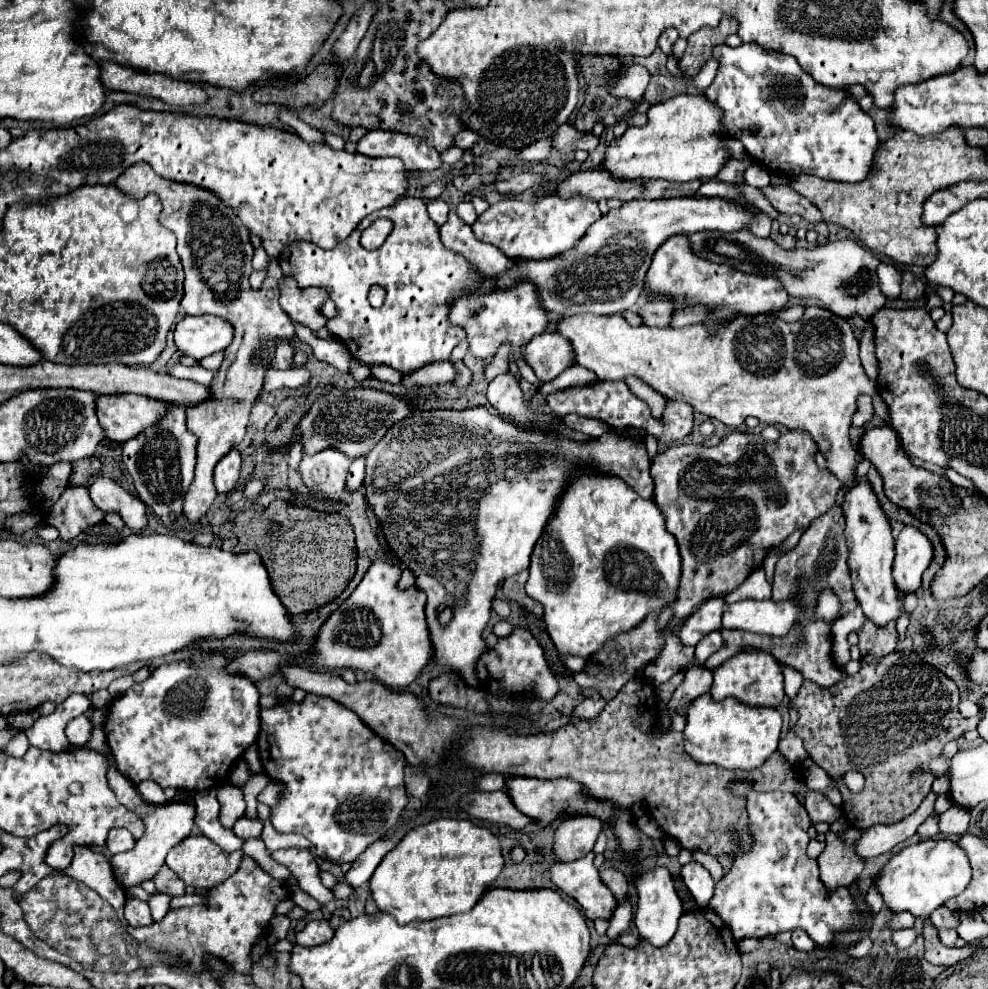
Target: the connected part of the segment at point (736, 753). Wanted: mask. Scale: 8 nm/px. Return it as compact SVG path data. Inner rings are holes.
M702 694L692 700L686 712L684 750L700 764L716 764L728 770L754 770L776 752L780 728L782 718L776 708L754 708L736 698L716 702L710 694Z

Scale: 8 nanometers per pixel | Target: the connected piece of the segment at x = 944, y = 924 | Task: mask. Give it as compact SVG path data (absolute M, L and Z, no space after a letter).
M940 906L936 912L932 912L930 922L940 930L940 928L956 928L958 926L958 914Z

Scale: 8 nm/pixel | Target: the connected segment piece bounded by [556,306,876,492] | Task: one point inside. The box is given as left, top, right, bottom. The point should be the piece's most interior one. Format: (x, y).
(806, 376)

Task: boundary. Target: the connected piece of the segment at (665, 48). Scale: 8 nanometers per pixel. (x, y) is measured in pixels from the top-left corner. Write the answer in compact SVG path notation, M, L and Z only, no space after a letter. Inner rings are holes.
M668 28L668 32L662 32L660 36L660 48L666 56L672 56L672 46L678 40L678 32L674 28Z

